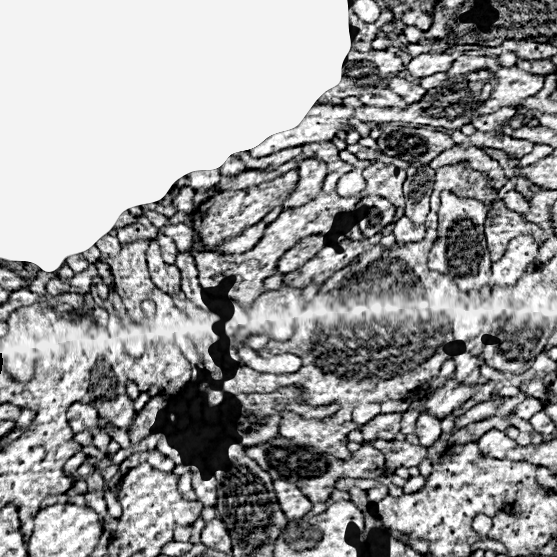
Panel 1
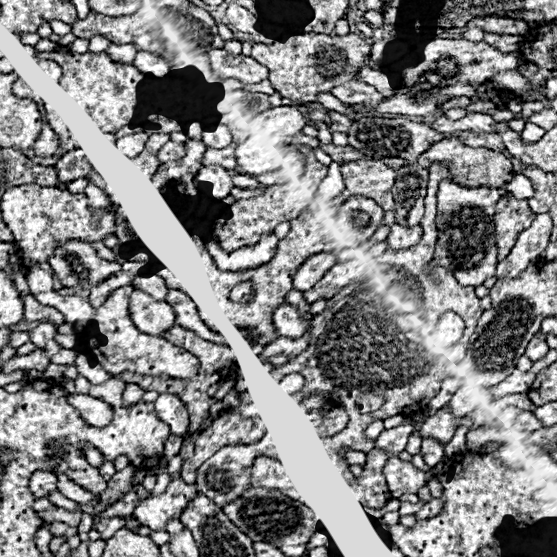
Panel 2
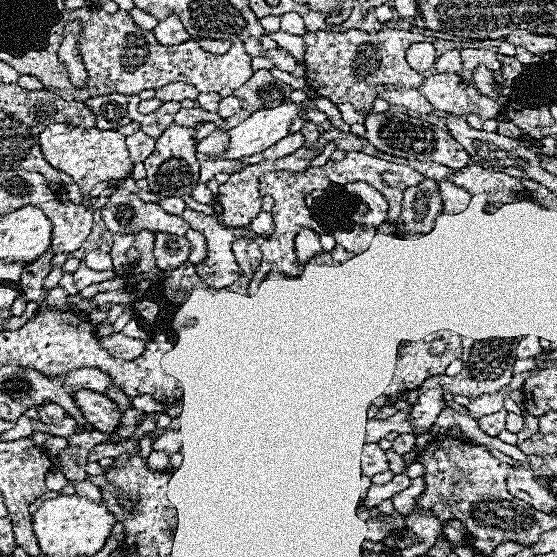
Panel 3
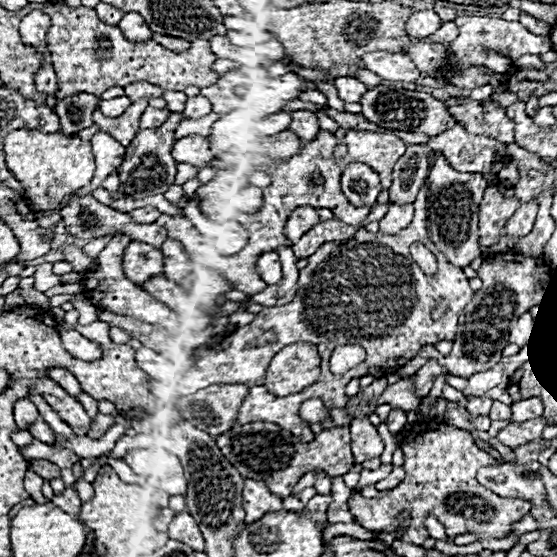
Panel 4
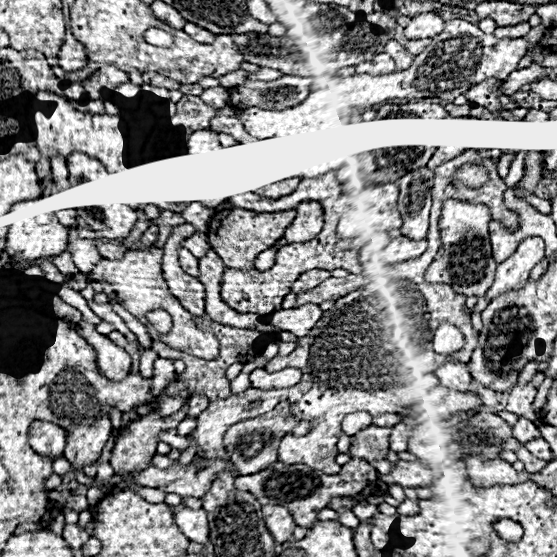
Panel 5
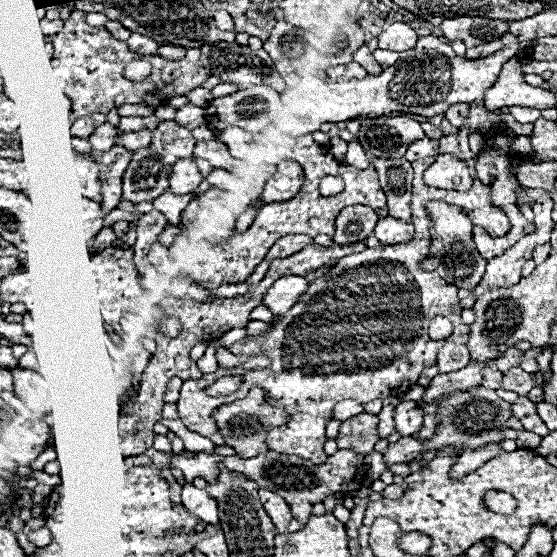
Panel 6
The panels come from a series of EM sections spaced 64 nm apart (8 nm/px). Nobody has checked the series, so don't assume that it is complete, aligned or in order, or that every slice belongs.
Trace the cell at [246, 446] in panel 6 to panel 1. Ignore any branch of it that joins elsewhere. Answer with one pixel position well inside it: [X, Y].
[250, 419]

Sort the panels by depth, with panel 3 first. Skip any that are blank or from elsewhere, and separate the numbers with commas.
3, 4, 2, 1, 5, 6

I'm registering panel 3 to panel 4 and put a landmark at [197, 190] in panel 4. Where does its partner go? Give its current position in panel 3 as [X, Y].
[216, 187]

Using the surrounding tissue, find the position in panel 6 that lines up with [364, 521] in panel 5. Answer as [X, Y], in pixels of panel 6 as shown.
[351, 511]

